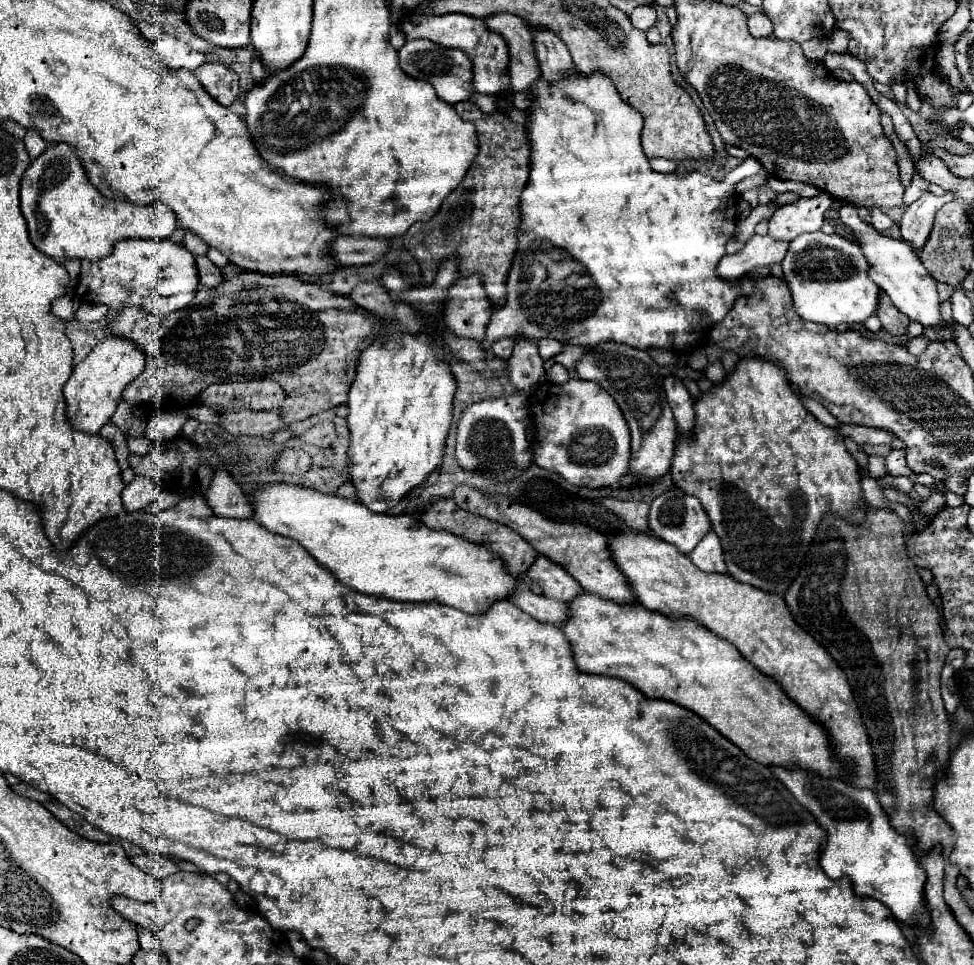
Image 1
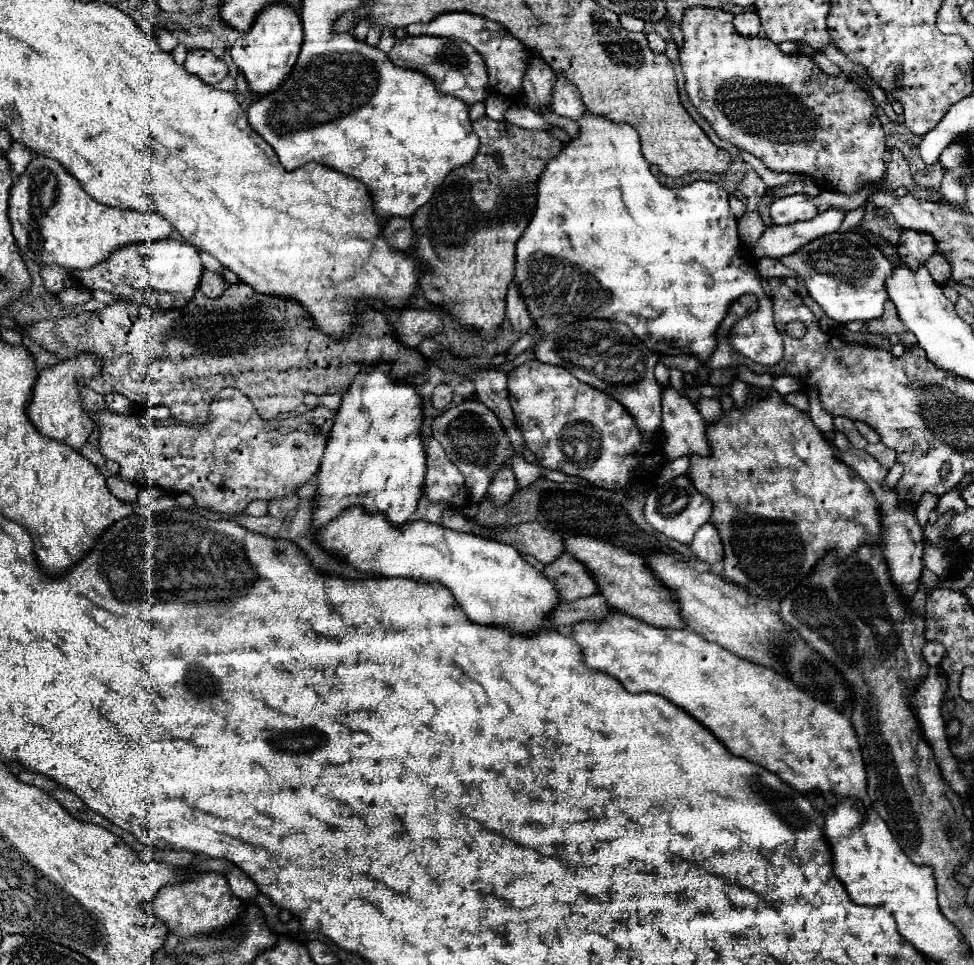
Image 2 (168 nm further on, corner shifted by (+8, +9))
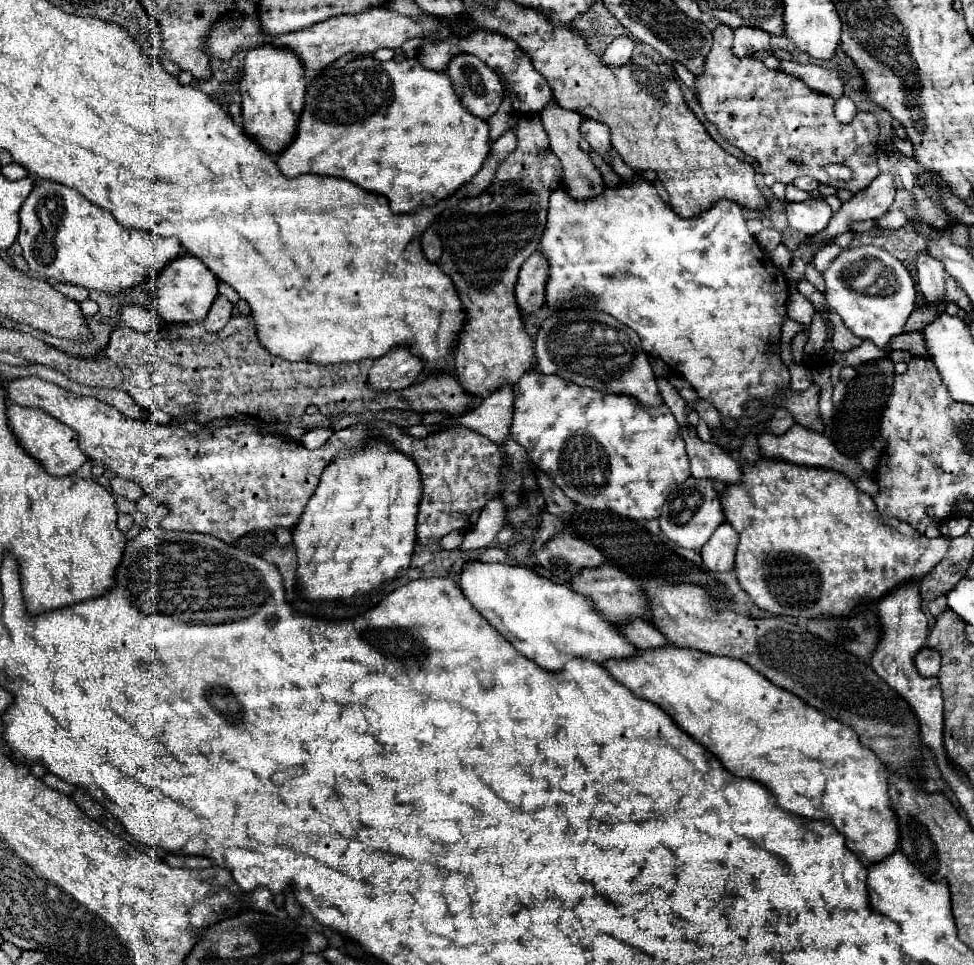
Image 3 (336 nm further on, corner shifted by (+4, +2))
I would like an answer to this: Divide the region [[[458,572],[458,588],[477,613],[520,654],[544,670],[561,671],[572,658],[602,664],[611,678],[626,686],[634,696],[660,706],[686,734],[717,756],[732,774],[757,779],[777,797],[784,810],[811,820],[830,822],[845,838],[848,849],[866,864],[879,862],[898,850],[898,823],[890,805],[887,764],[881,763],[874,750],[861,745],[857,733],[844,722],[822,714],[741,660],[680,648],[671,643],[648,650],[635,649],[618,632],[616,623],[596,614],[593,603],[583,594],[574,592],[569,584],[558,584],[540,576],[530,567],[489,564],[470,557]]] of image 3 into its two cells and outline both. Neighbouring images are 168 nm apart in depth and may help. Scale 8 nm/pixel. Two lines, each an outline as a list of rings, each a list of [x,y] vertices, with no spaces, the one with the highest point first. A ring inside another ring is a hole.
[[[477,557],[467,559],[466,565],[459,568],[458,588],[468,602],[473,605],[477,613],[485,618],[489,625],[509,641],[520,654],[536,662],[538,666],[556,673],[563,670],[572,658],[583,658],[599,664],[609,658],[625,658],[636,652],[635,646],[630,644],[618,632],[616,623],[600,618],[593,609],[593,603],[583,594],[574,592],[569,584],[558,584],[549,578],[540,576],[535,569],[520,565],[509,565],[495,562],[489,564],[481,562]]]
[[[668,643],[666,646],[659,646],[659,648],[648,650],[636,649],[636,652],[629,657],[609,658],[602,665],[613,680],[620,682],[622,686],[626,686],[634,696],[643,700],[649,700],[649,702],[653,702],[656,706],[660,706],[686,734],[689,734],[697,742],[706,746],[707,750],[713,753],[713,756],[717,756],[723,763],[723,766],[729,769],[732,774],[743,778],[757,779],[757,781],[761,782],[761,784],[769,789],[770,793],[773,793],[777,797],[778,804],[784,810],[811,820],[830,822],[838,830],[838,834],[842,834],[842,837],[845,838],[848,849],[858,855],[866,864],[879,862],[879,860],[887,858],[889,854],[898,850],[898,823],[894,810],[890,805],[887,785],[887,764],[881,763],[881,759],[877,758],[874,750],[861,745],[857,733],[854,733],[854,730],[846,726],[844,722],[836,721],[827,716],[827,714],[822,714],[819,710],[814,709],[813,706],[809,706],[809,703],[804,702],[797,695],[789,692],[789,690],[776,686],[774,682],[770,682],[769,679],[765,678],[765,675],[751,668],[746,662],[737,661],[725,656],[707,654],[694,648],[680,648],[677,645]]]

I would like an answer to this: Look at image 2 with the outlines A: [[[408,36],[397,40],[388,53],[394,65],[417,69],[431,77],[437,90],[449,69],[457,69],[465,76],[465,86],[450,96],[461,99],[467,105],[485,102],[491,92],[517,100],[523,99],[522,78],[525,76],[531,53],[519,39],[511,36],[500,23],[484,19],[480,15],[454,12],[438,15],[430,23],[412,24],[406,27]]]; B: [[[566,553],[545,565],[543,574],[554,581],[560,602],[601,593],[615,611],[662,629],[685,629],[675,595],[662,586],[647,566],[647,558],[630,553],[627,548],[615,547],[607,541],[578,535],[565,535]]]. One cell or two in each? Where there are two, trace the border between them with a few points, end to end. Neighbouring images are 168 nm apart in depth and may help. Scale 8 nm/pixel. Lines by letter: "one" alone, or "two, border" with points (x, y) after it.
A: two, border (408, 36), (441, 36), (468, 42), (484, 61), (487, 83), (491, 91)
B: two, border (566, 552), (570, 552), (586, 567), (596, 582), (599, 592)

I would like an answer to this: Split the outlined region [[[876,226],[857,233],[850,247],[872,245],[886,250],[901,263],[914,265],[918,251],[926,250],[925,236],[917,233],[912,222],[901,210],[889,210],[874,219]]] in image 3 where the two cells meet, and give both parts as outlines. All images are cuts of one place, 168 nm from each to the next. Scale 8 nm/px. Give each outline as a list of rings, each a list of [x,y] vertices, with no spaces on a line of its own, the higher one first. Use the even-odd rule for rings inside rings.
[[[889,210],[882,214],[881,218],[874,219],[876,227],[880,229],[895,230],[904,227],[908,222],[908,217],[901,210]]]
[[[908,221],[904,227],[888,230],[874,227],[866,232],[857,233],[850,247],[872,245],[886,250],[901,263],[914,265],[918,251],[926,250],[925,236],[917,233],[912,222]]]

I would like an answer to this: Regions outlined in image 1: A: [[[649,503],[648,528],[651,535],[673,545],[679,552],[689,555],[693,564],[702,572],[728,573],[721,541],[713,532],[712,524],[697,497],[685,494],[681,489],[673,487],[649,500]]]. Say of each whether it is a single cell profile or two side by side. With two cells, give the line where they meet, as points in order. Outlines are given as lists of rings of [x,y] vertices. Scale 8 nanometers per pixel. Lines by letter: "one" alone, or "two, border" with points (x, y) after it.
A: two, border (711, 528), (698, 542), (687, 554)

